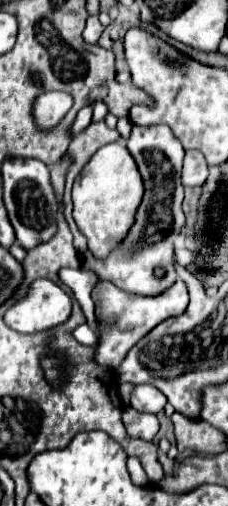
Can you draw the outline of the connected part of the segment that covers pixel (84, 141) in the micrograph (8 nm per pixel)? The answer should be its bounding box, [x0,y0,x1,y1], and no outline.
[63,121,119,254]

